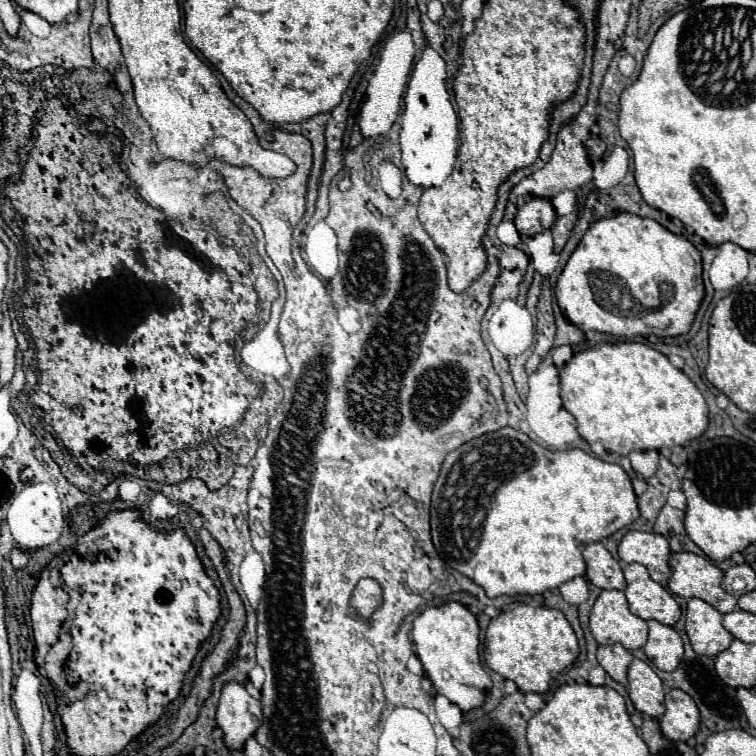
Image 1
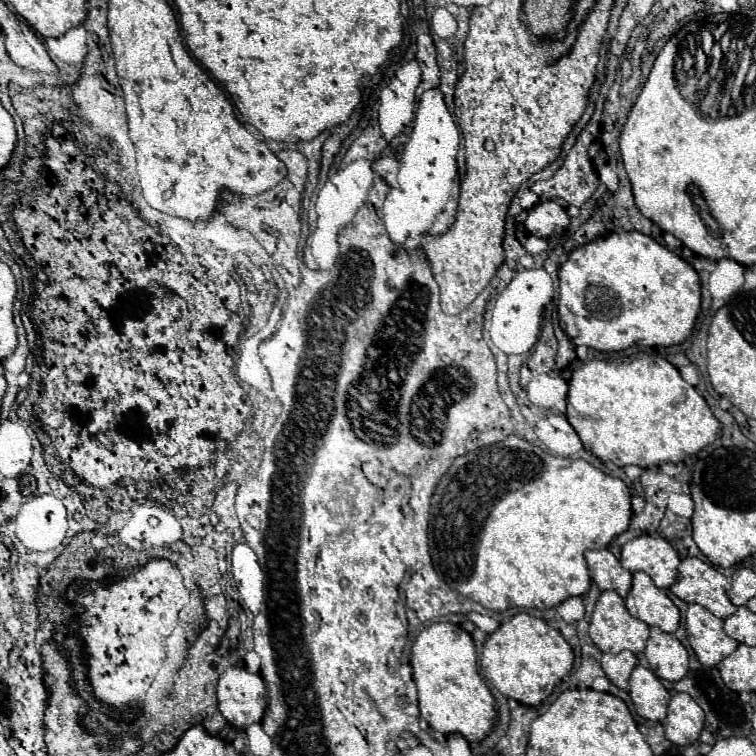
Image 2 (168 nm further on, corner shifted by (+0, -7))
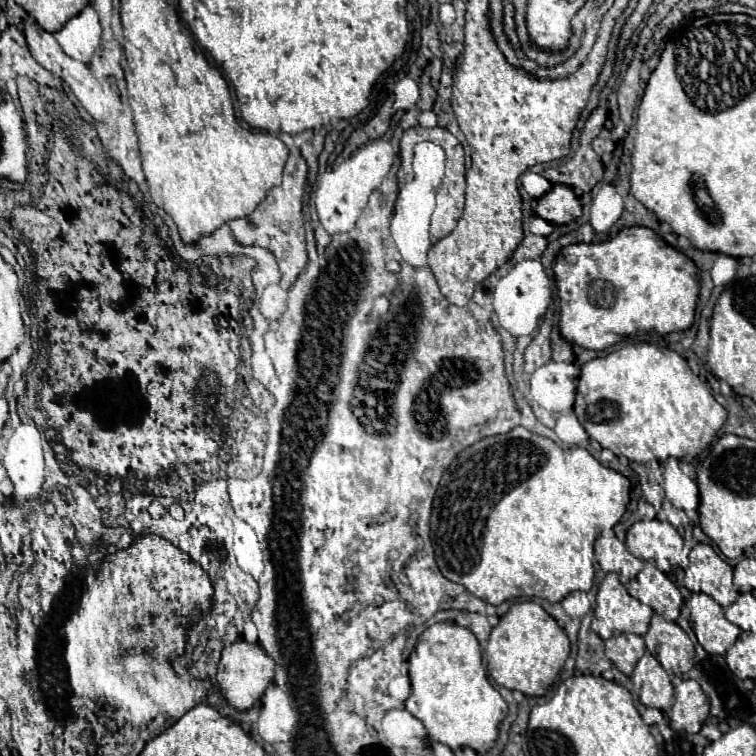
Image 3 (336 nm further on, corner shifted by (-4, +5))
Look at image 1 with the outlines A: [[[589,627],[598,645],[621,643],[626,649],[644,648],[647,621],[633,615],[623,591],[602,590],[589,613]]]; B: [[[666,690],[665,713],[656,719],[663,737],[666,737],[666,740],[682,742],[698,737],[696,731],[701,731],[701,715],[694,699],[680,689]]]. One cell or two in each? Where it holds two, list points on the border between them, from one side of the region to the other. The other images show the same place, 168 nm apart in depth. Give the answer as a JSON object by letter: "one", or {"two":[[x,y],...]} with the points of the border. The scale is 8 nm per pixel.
{"A":"one","B":"one"}

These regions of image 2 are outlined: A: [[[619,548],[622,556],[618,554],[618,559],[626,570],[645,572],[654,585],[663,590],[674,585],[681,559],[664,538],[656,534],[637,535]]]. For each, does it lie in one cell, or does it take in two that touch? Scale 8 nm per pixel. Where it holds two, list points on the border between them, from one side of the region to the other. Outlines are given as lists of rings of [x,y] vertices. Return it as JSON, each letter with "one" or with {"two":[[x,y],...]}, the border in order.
{"A":"one"}

